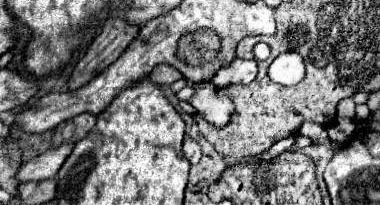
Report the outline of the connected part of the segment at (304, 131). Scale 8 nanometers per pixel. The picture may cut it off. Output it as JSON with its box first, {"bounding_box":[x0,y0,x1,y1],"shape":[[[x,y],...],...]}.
{"bounding_box":[298,122,330,146],"shape":[[[304,122],[304,126],[300,128],[300,132],[298,132],[300,136],[308,136],[310,140],[312,140],[312,144],[314,146],[320,146],[320,144],[326,144],[330,138],[328,138],[328,132],[326,132],[326,128],[322,128],[322,126],[318,126],[318,124],[314,124],[314,122]]]}

